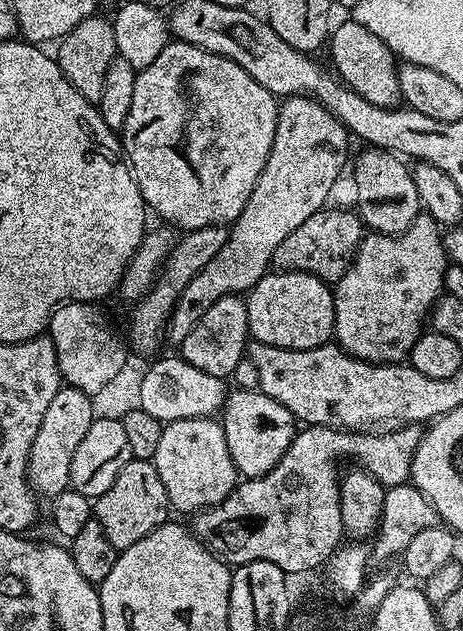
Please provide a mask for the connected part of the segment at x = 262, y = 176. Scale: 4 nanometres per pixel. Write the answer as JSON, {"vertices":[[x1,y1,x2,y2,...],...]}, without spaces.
{"vertices":[[287,96,280,101,277,110,277,125,275,126,275,142,271,142,271,150,267,154,267,162,263,166,263,170,259,174,259,178,255,182,255,186,251,190,251,198,247,198,247,206,243,206,241,213,237,215,237,219,232,221,229,228,229,237,227,242,223,242,223,248,219,250,219,254,215,254,215,258,211,258,211,262,207,262,207,266,203,266,203,270,199,270,199,274,195,274,195,278,191,278,189,285,181,291,181,296,178,298,177,303,173,305,173,312,169,315,169,326,167,329,168,343,173,343,173,346,180,346,183,338,187,338,187,334,195,326,198,318,208,310,219,298,229,296,232,294,245,294,249,289,255,287,266,272,270,271,271,263,273,261,273,252,279,246,279,242,283,242,283,238,287,238,287,234,291,234,291,230,295,230,298,226,303,226,303,222,307,222,307,218,311,218,311,214,321,211,326,207,329,196,329,191,333,188,333,183,341,176,341,171,346,171,347,160,345,164,345,155,348,154,349,140,351,141,351,133,348,132,343,126,343,122,339,122,335,118,335,114,331,114,324,108,318,100,313,100,310,96]]}

